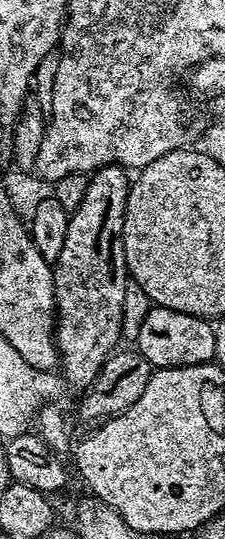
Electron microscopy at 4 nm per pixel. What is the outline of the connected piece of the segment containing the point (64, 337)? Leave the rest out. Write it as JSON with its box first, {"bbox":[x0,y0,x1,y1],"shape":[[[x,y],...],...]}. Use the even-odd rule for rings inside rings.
{"bbox":[52,164,130,390],"shape":[[[106,164],[91,173],[81,205],[70,213],[70,230],[66,230],[62,254],[54,261],[52,281],[56,299],[56,349],[60,352],[58,368],[63,379],[67,383],[69,380],[77,390],[92,385],[109,356],[117,351],[119,344],[116,343],[122,340],[123,303],[130,281],[122,246],[122,226],[129,187],[129,173],[118,164]]]}

